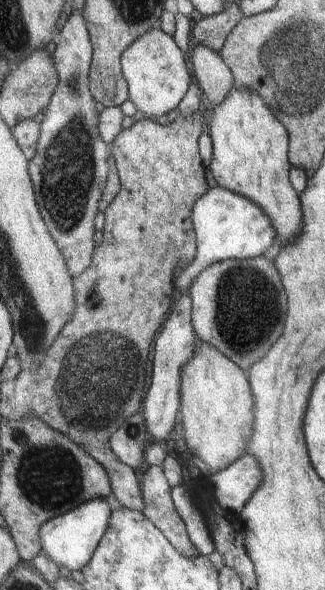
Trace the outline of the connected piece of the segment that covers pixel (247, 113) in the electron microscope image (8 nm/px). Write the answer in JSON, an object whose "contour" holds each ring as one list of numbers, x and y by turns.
{"contour":[[233,88,230,96,218,106,212,107,213,115,209,135,213,143,210,169,220,187,238,193,238,196,254,202,272,222,276,230,275,243,298,236,302,226,301,201,289,181,289,139,284,125,278,121,272,110,256,93,248,89]]}

